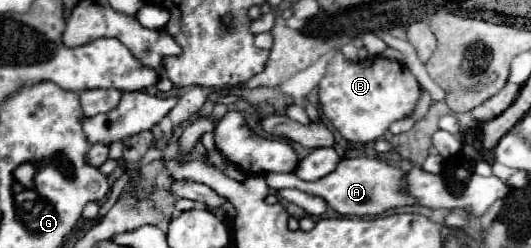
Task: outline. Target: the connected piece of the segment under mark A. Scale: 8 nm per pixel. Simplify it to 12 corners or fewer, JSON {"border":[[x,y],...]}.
{"border":[[370,157],[318,179],[268,173],[270,189],[322,197],[340,215],[416,203],[404,173]]}

